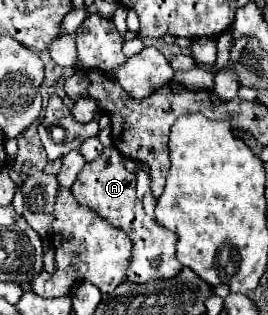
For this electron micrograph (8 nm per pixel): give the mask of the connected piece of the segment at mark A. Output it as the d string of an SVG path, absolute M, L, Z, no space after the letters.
M106 147L102 155L96 161L90 161L84 165L84 169L78 173L78 179L72 185L72 195L80 205L90 207L98 217L108 221L110 225L122 229L130 241L132 241L132 257L128 261L126 269L126 281L144 285L148 281L156 279L168 279L176 277L180 273L182 265L176 259L176 235L162 225L156 223L156 219L148 217L142 201L136 197L136 175L130 173L124 167L124 159L118 149Z

